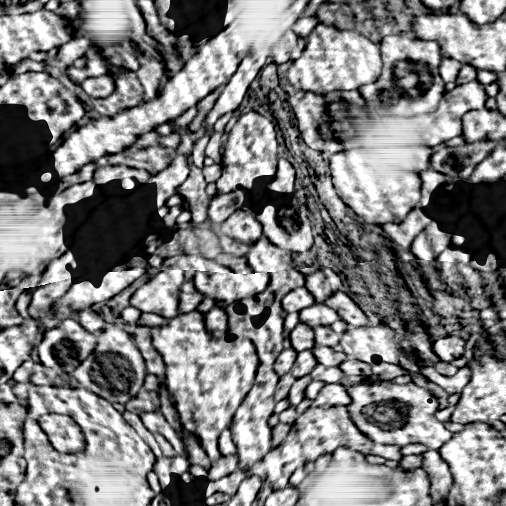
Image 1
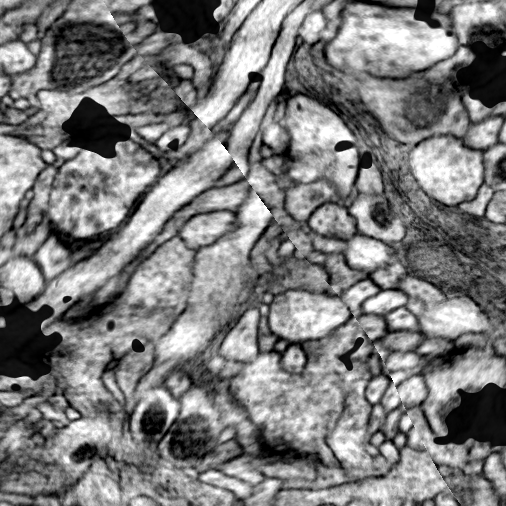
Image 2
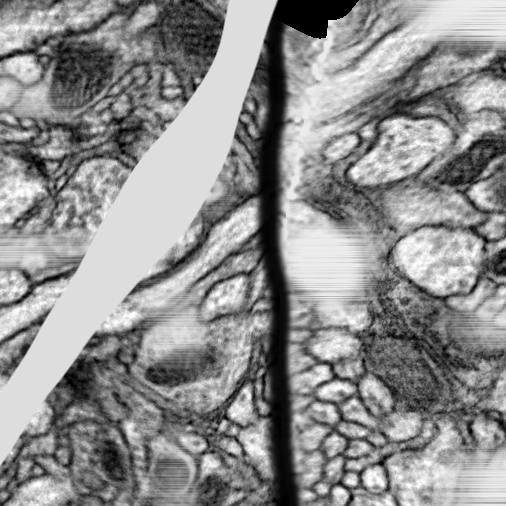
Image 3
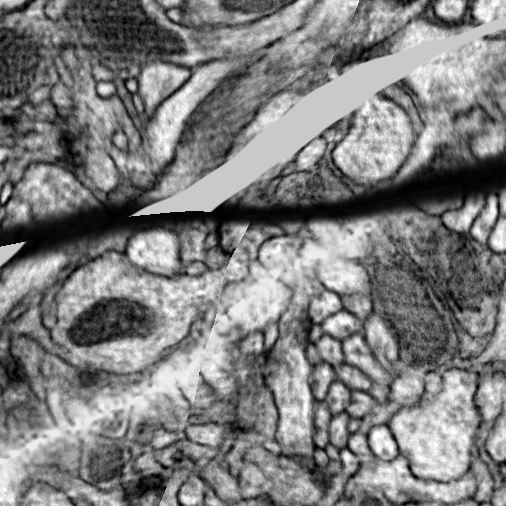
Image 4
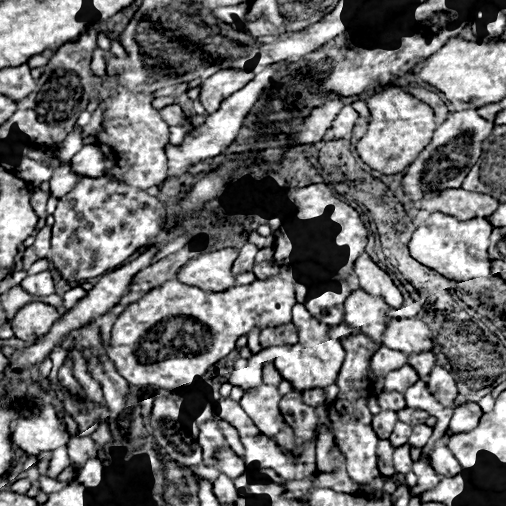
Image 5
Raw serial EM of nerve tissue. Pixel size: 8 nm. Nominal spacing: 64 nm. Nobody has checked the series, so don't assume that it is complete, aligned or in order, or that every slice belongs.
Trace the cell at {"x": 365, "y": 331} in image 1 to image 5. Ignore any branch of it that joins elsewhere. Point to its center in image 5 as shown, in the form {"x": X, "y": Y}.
{"x": 464, "y": 418}

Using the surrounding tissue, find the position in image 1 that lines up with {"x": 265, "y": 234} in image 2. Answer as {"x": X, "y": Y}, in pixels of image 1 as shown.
{"x": 169, "y": 200}

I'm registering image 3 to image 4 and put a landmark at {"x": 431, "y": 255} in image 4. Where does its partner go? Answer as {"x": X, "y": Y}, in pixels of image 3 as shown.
{"x": 428, "y": 327}

